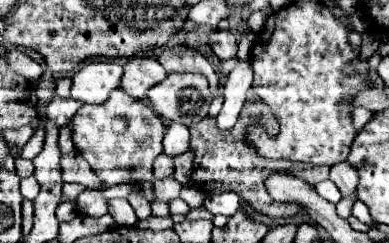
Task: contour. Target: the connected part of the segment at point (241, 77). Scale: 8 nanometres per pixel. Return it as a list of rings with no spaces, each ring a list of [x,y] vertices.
[[[241,61],[231,73],[225,83],[225,98],[222,109],[215,119],[216,124],[222,130],[231,129],[238,120],[239,111],[243,103],[247,101],[247,89],[251,85],[251,65],[249,61]]]

